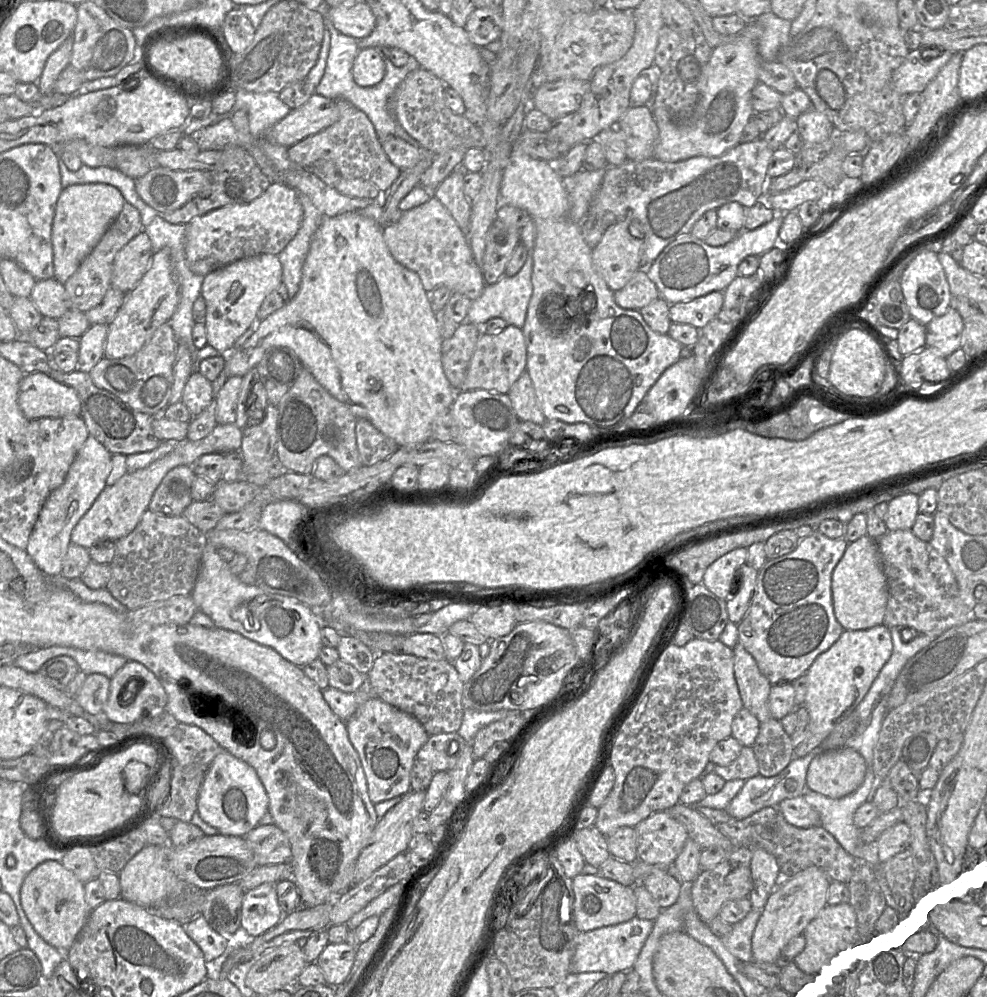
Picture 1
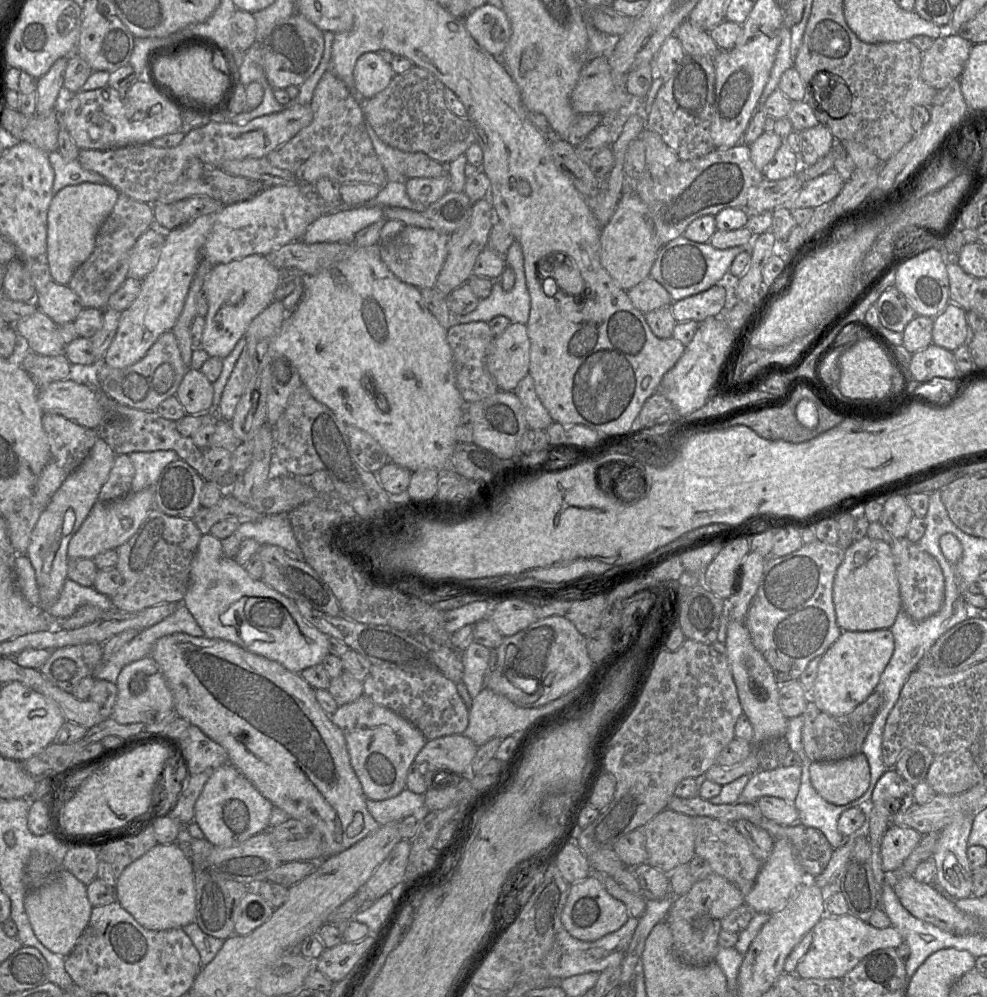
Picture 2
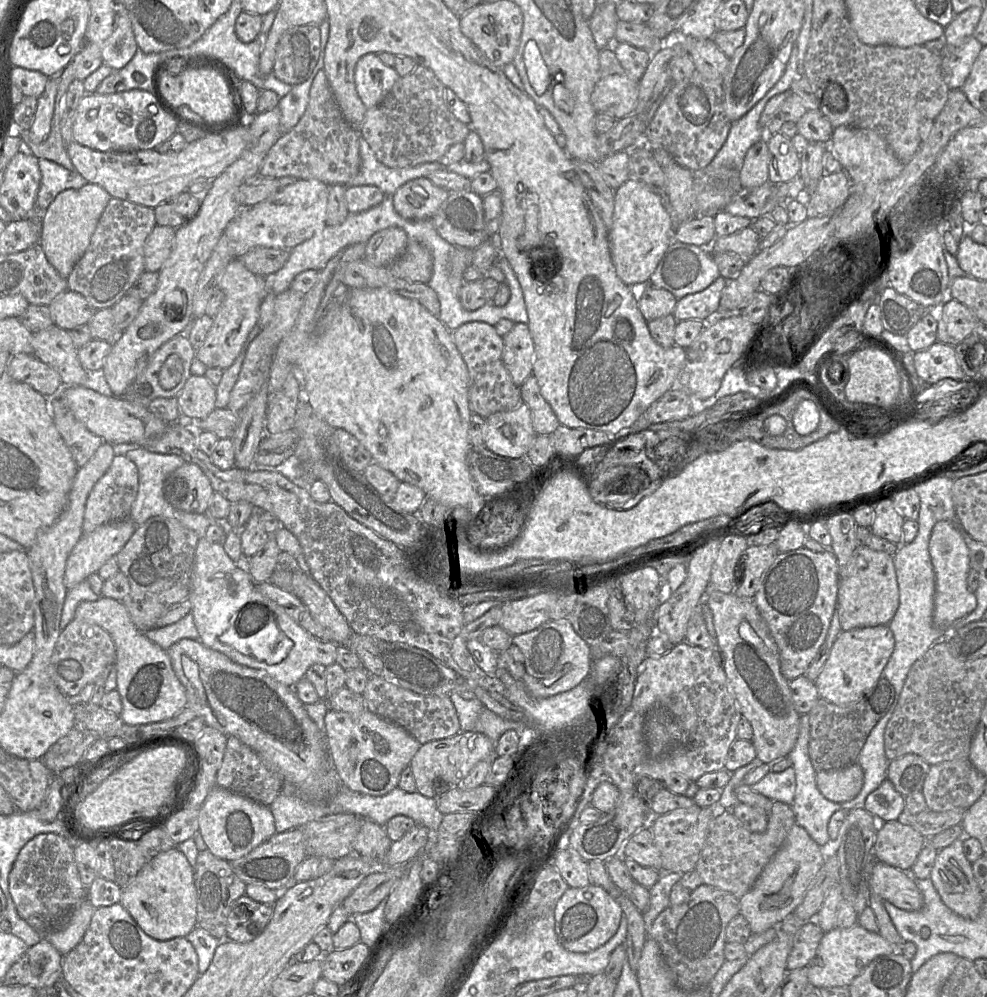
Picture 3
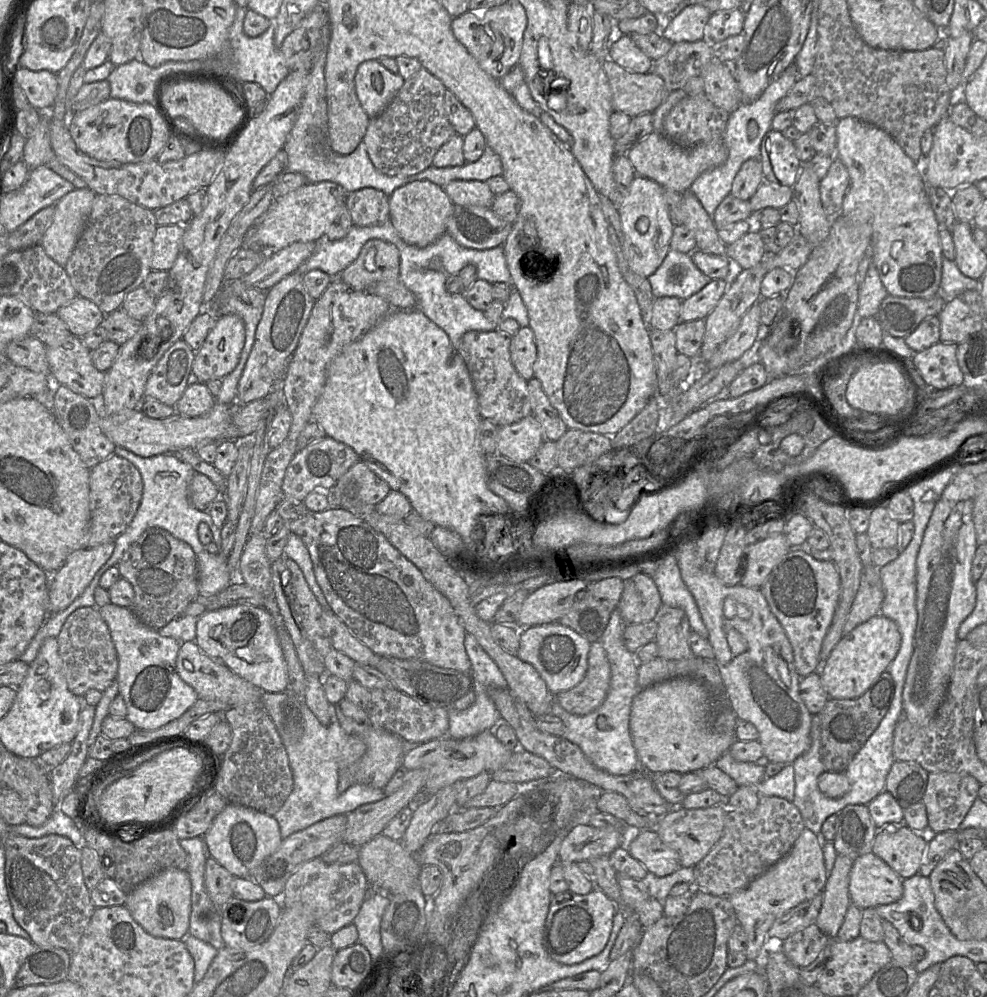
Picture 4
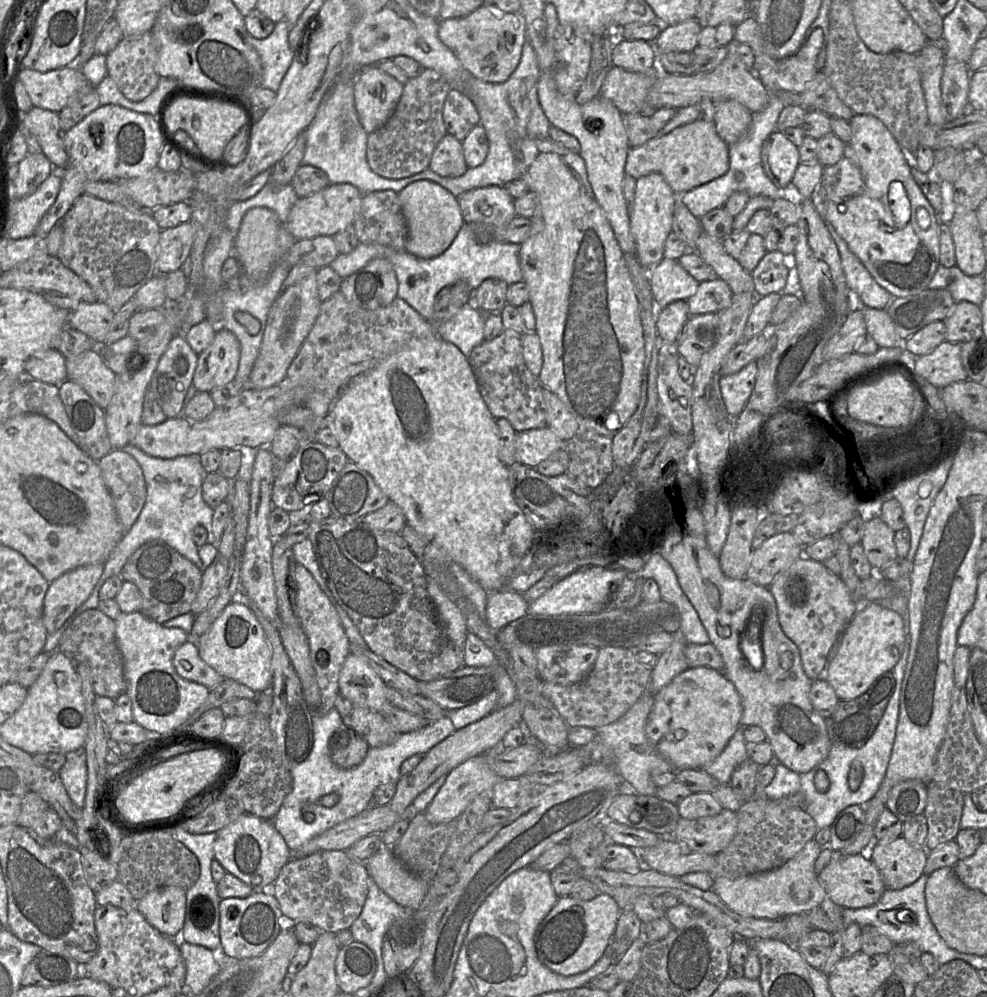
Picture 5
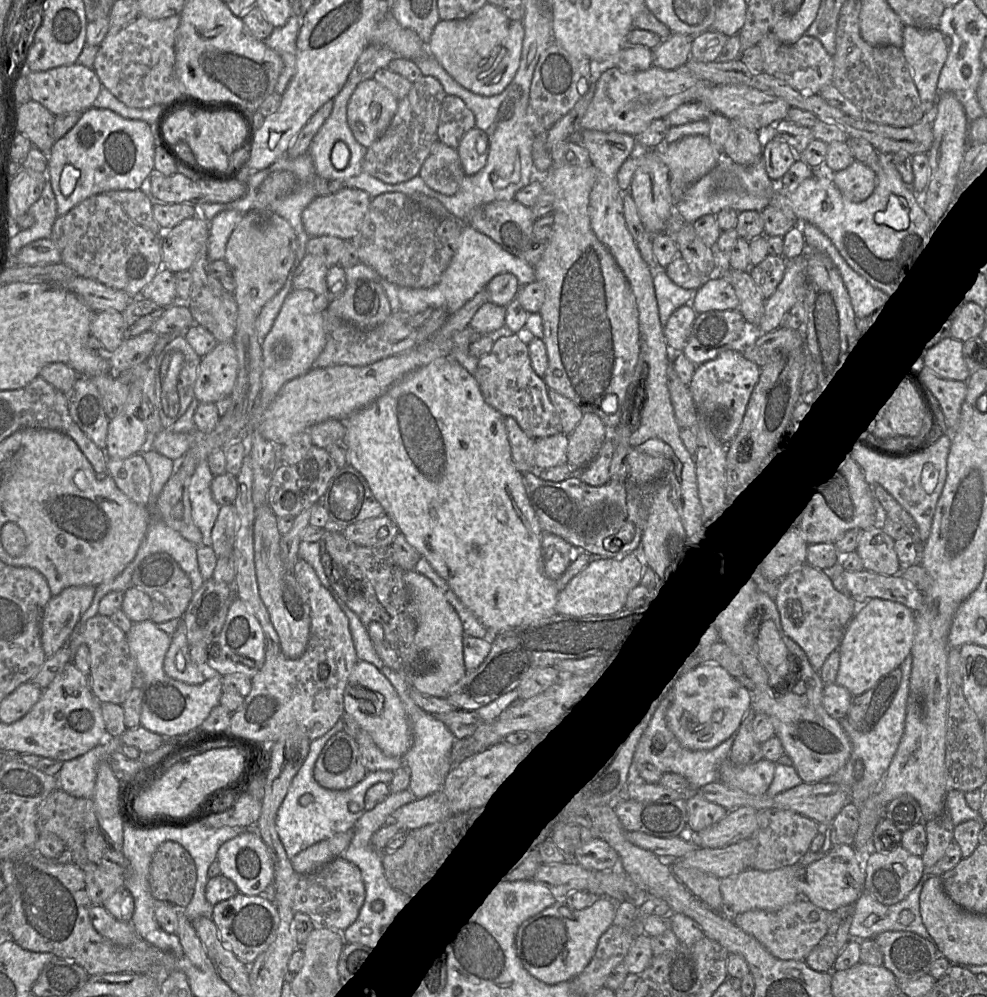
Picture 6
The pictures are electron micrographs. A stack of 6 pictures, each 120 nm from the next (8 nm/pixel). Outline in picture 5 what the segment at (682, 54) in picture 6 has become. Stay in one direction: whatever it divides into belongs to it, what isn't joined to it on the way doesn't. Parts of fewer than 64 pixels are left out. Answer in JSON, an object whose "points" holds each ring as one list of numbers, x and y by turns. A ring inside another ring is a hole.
{"points":[[691,18,660,31,652,43,659,53,692,52,698,45,701,26,696,18]]}

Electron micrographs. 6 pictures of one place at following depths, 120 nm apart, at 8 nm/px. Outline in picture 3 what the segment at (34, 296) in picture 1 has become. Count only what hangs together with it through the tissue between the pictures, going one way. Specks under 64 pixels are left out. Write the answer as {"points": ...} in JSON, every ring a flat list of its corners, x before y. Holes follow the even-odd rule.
{"points":[[67,289,49,305,52,322,64,330,87,325,97,311,80,293]]}

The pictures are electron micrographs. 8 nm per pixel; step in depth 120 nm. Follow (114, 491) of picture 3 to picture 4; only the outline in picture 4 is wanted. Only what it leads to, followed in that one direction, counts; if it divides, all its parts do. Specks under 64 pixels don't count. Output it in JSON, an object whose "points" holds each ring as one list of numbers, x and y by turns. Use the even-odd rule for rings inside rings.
{"points":[[116,454,90,470,91,519,87,548,114,542,126,530,138,510,143,491,139,470,130,461]]}

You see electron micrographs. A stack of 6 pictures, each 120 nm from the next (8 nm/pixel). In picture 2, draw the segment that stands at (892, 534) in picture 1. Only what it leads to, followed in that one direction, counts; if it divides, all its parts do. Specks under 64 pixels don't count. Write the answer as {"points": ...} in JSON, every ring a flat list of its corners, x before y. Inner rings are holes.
{"points":[[907,537,893,538,891,550,899,582,901,608,915,621,938,613,944,603,945,579,937,559]]}

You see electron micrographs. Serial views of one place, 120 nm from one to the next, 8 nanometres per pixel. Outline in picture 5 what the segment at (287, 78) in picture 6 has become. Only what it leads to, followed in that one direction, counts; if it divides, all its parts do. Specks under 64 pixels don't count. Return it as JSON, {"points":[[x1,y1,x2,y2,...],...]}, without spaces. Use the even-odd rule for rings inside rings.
{"points":[[281,20,275,23,272,33,265,39,256,39,249,34,249,43,258,53,263,67,261,87,275,93,294,58,288,42,290,29,291,25]]}

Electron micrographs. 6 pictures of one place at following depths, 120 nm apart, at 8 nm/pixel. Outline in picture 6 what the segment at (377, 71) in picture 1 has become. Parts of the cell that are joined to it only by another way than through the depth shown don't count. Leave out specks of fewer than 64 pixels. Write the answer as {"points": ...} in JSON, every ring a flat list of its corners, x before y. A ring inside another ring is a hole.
{"points":[[373,78,357,85,347,106,347,122,355,139,366,148,390,125,399,101]]}

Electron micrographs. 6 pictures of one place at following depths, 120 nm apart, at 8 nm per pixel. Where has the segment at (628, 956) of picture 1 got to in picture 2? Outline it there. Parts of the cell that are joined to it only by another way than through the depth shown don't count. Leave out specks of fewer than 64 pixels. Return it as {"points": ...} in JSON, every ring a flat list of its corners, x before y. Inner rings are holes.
{"points":[[629,917,627,922,617,931,591,942,572,937,561,923,555,919,555,941,551,950,541,960,541,967,549,974,549,979,564,979,587,972,601,973,604,969,621,965,629,947,638,919]]}

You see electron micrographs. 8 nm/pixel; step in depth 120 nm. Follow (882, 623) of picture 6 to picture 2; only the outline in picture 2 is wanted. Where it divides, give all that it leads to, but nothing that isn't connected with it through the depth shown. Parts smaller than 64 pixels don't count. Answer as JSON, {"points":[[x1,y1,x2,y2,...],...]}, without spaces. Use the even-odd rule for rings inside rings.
{"points":[[890,629,842,631,839,638,822,655,817,677,809,695,825,713,841,716,852,712,872,694,894,651]]}

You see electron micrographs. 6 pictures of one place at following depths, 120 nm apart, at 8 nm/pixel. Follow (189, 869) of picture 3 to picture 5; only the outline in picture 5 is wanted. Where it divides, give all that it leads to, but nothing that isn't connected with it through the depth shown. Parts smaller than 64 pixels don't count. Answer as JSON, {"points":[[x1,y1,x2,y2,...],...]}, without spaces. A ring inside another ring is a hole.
{"points":[[160,887,136,901,136,908,145,920,164,936,173,938,183,928,186,891,182,888]]}

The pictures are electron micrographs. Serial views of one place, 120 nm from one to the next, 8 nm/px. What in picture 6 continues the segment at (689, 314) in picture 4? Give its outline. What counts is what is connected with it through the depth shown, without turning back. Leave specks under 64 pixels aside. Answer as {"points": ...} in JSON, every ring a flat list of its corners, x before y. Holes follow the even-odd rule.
{"points":[[714,274,695,291,693,309,697,314,710,310,738,310,739,299,722,275]]}

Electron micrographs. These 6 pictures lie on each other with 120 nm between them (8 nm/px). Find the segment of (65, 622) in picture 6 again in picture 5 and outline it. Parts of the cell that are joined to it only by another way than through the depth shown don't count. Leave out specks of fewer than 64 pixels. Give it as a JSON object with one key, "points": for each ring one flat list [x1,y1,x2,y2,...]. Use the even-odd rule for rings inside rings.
{"points":[[103,563,68,571,49,584,43,605,43,623,48,634,60,629,91,595,104,569]]}

